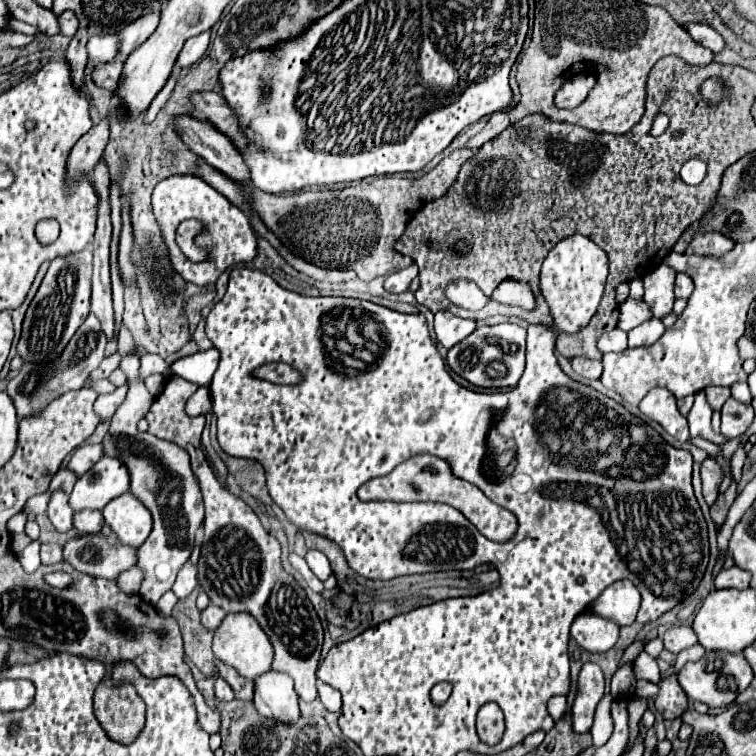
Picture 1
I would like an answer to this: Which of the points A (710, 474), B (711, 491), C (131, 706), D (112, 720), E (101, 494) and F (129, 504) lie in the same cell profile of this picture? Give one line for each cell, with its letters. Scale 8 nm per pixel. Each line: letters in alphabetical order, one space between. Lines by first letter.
A B
C D
E
F

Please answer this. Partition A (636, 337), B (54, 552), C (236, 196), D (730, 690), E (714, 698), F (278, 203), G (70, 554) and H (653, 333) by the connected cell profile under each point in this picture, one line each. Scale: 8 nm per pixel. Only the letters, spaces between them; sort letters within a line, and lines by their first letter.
A H
B
C F
D E
G

